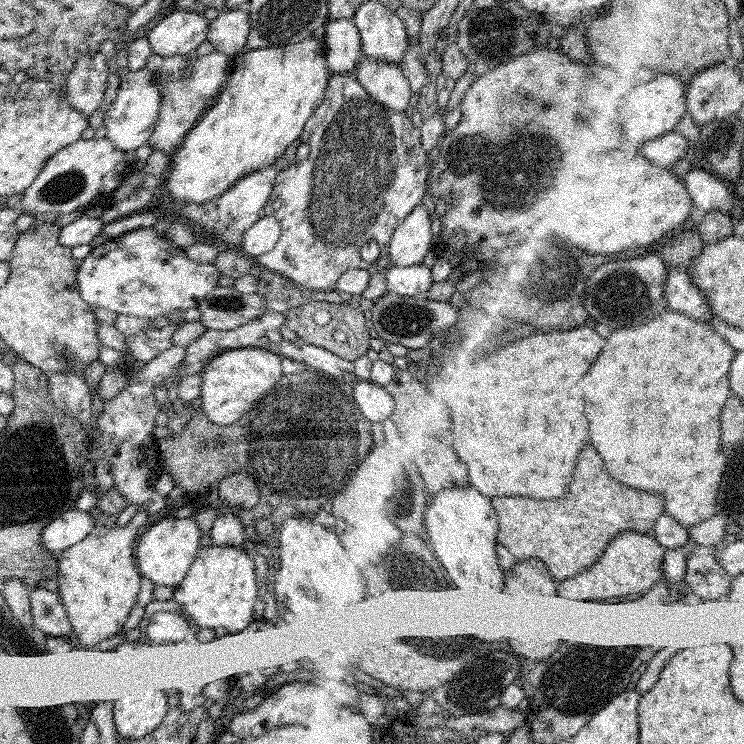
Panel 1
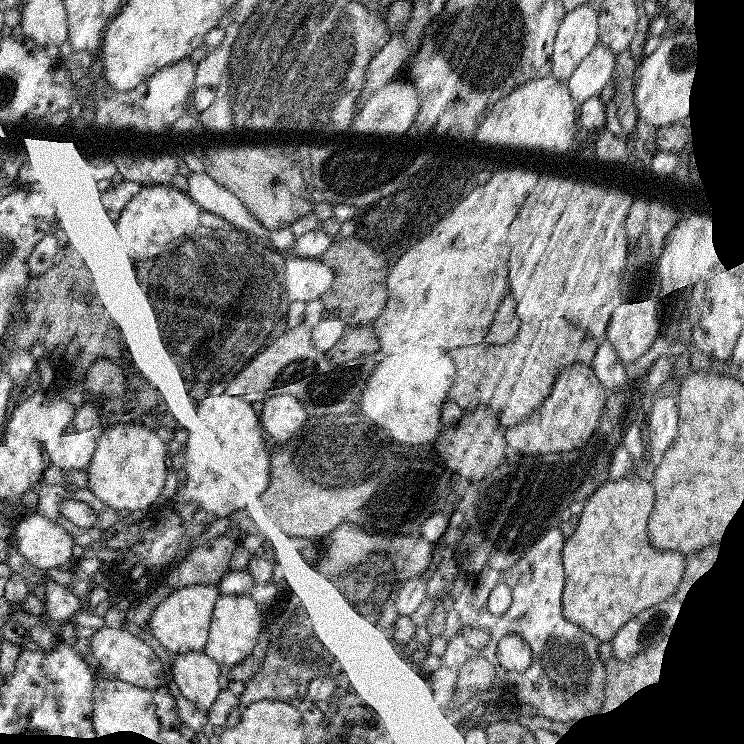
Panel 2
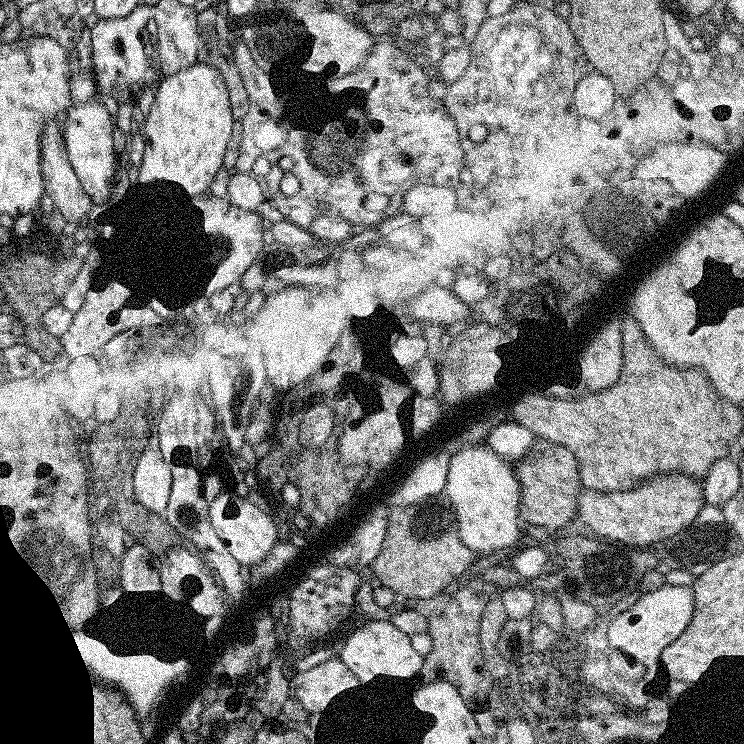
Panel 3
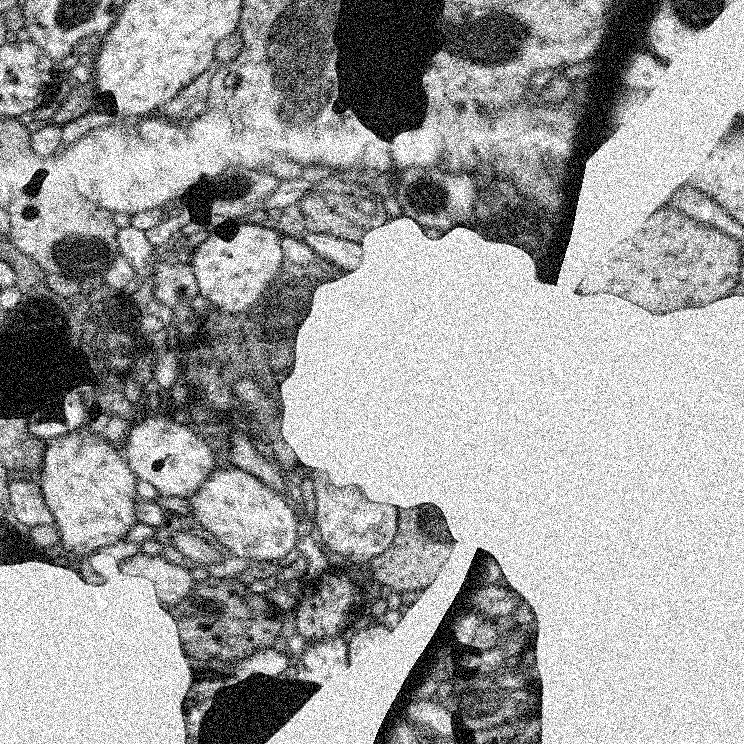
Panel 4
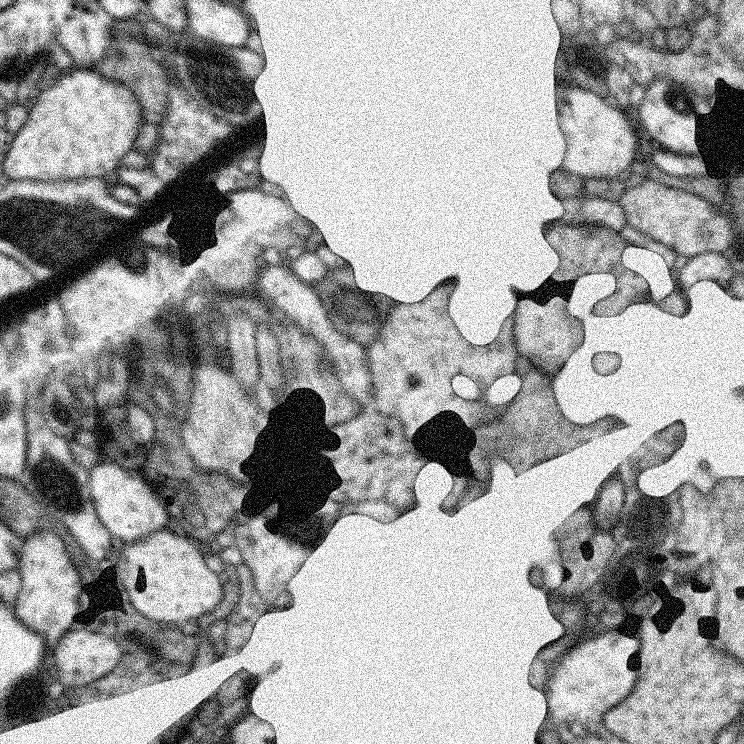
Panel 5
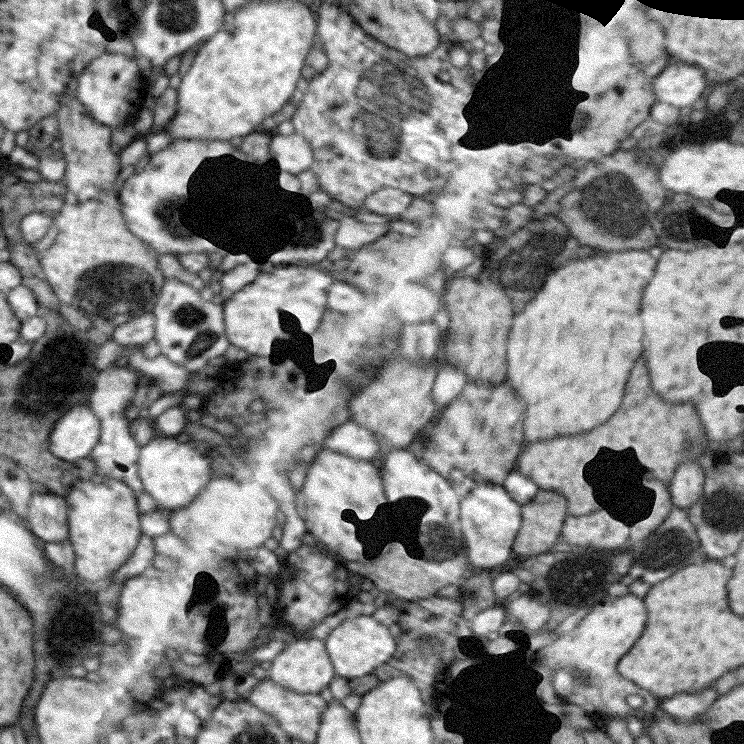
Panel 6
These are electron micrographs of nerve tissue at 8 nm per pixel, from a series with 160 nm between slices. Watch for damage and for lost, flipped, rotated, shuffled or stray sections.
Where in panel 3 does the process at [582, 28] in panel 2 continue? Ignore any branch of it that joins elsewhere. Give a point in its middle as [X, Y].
[597, 93]

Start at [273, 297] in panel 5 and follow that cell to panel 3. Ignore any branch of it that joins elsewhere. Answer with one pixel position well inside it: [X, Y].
[439, 303]

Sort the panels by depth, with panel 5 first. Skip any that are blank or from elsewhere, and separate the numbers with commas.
5, 3, 6, 4, 1, 2

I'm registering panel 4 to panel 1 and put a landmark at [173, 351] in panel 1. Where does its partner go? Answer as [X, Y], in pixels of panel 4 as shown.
[173, 238]

